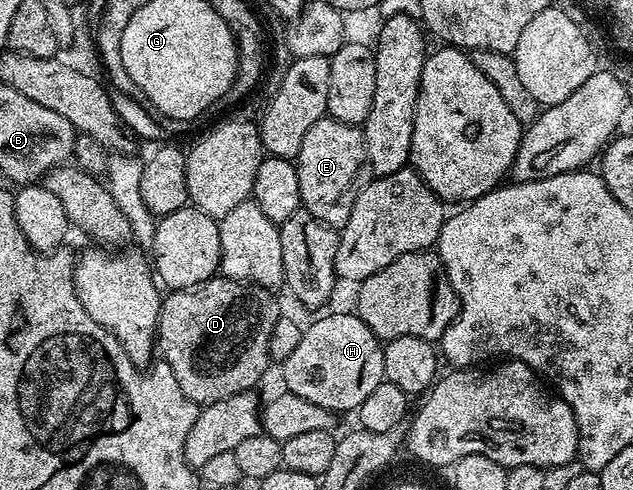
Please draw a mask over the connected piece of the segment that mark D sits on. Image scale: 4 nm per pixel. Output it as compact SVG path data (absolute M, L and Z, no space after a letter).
M214 276L208 278L205 282L200 282L192 290L174 290L166 293L161 300L161 311L157 321L157 346L159 347L160 357L175 372L175 380L179 380L179 388L183 388L183 396L187 396L192 402L197 403L198 407L204 408L215 404L219 400L227 400L227 396L236 394L248 394L254 389L253 385L268 372L271 367L269 356L269 337L271 328L275 328L279 311L277 311L277 298L272 289L258 288L248 282L238 282L236 278L227 278L224 276Z

